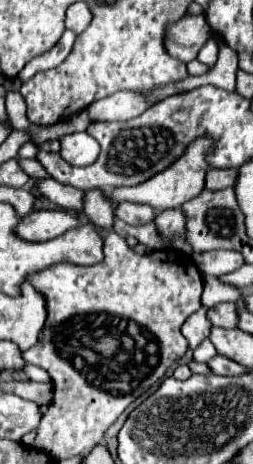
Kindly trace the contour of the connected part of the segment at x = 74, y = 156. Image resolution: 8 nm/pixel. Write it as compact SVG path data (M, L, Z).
M72 133L72 135L64 135L60 139L62 143L62 151L60 155L74 167L86 167L92 165L98 155L100 155L100 145L94 137L90 137L88 133Z

